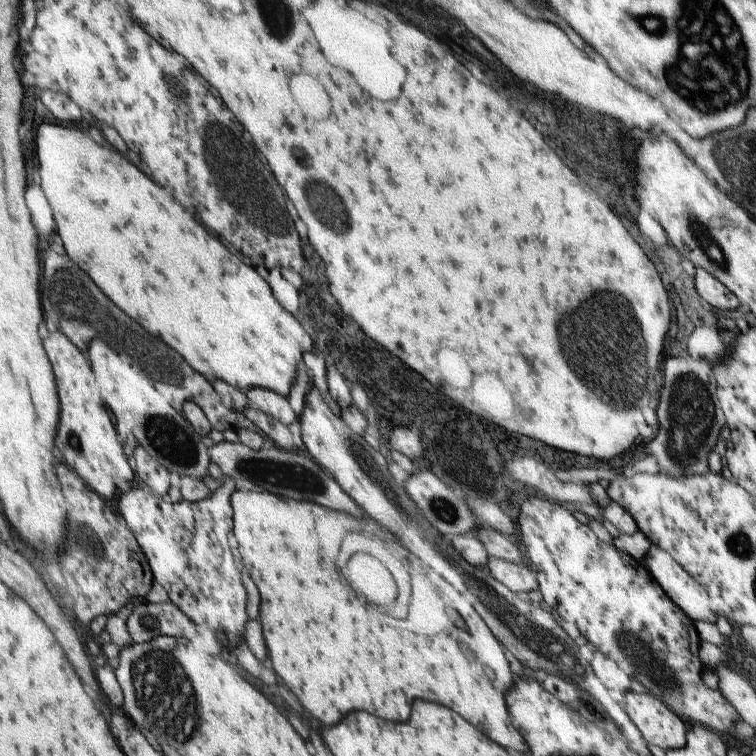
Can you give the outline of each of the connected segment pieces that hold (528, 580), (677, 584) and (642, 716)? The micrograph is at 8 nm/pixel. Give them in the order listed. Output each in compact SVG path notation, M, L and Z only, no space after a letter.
M490 557L486 568L498 582L507 586L514 593L528 593L530 590L540 589L538 574L536 574L532 566L526 564L526 561L513 563L504 559Z
M654 544L650 546L644 557L646 566L649 566L651 571L654 570L653 577L665 587L665 593L669 594L670 598L673 598L674 602L690 615L690 618L695 621L712 622L712 624L716 622L717 612L710 595L678 564L677 559L672 558L663 548Z
M629 690L625 692L624 706L647 744L654 744L665 751L684 748L686 726L675 711L664 706L662 701L656 695L646 694L644 690Z

